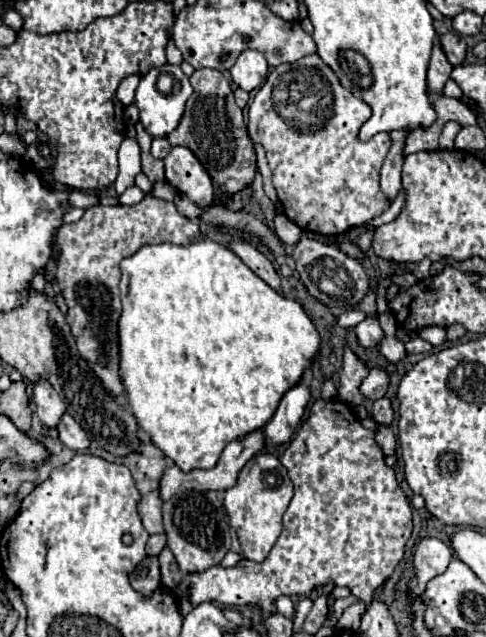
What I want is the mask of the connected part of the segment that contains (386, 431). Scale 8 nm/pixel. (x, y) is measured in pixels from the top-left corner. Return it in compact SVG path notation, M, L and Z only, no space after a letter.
M378 425L376 427L376 443L382 449L384 457L396 455L396 437L390 425Z

